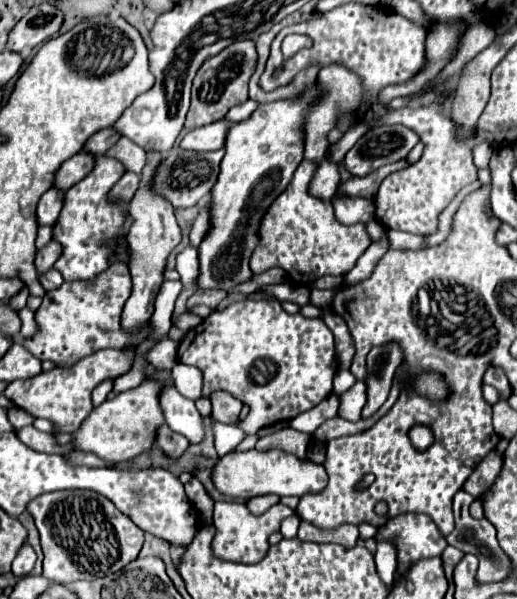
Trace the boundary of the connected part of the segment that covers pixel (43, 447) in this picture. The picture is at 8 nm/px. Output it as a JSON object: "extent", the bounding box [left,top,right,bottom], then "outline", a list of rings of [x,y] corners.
{"extent":[17,426,75,454],"outline":[[[23,426],[17,430],[17,438],[29,446],[35,452],[45,452],[45,454],[69,454],[75,450],[73,442],[69,444],[57,444],[53,434],[43,434],[35,426]]]}

